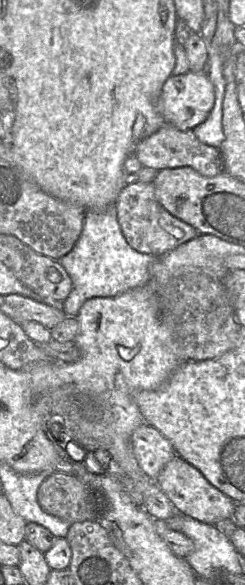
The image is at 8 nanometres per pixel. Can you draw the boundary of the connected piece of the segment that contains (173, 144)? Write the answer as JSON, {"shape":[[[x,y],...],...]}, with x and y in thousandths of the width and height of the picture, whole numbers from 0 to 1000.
{"shape":[[[669,212],[641,226],[580,239],[543,263],[584,285],[641,292],[731,285],[776,285],[824,301],[873,303],[914,292],[894,253],[820,243],[784,222],[739,224],[694,212]]]}

